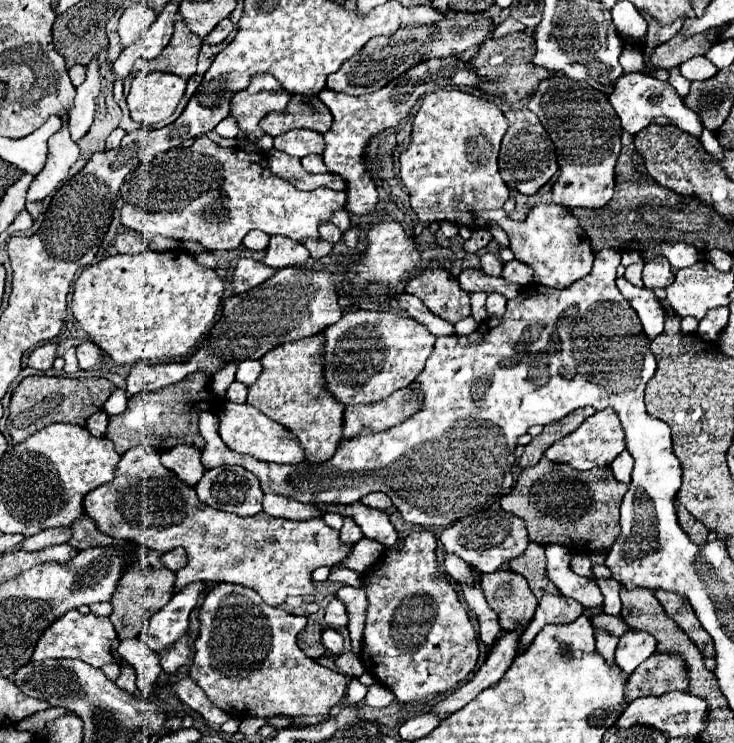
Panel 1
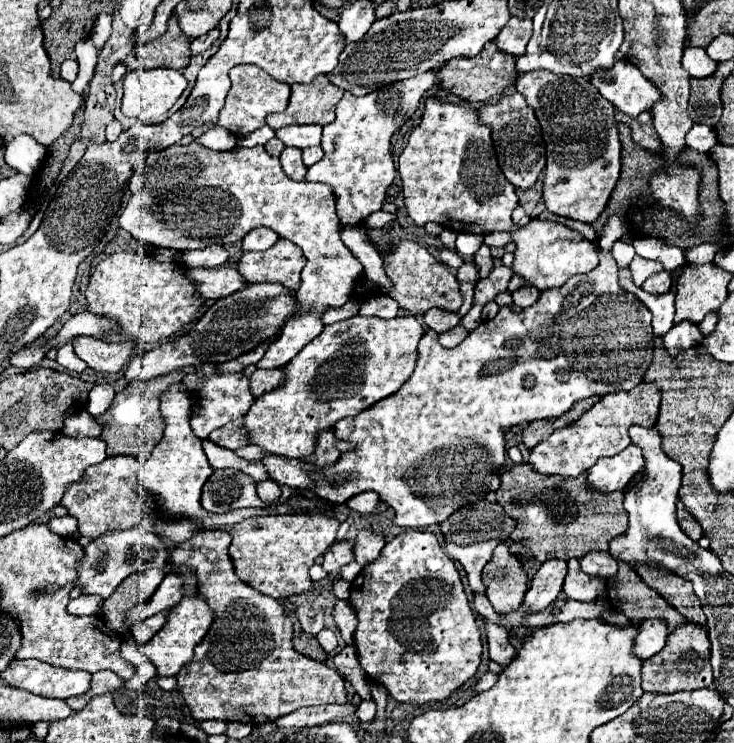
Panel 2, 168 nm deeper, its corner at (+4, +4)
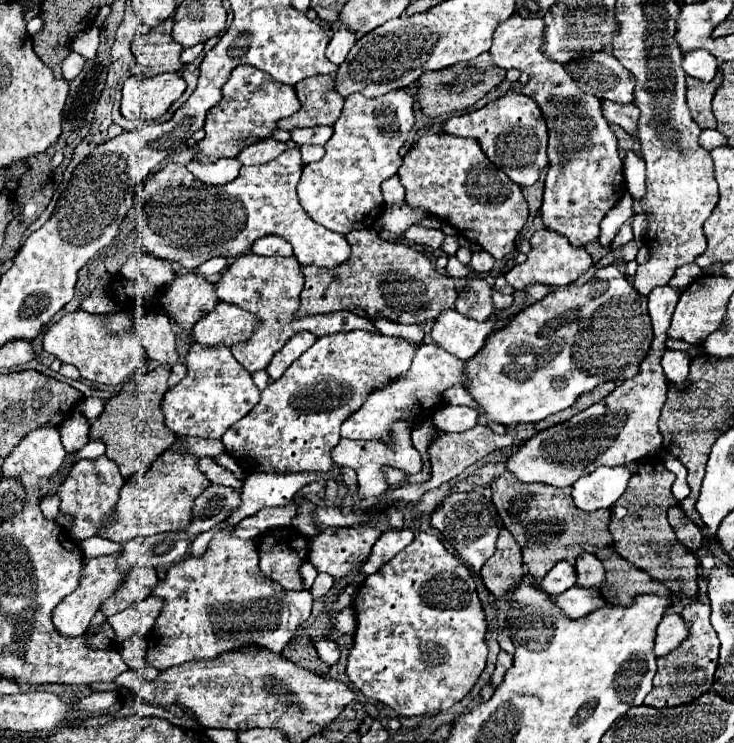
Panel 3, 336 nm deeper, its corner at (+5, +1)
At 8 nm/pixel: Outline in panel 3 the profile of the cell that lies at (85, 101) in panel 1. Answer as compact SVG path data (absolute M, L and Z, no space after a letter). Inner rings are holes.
M90 27L88 31L78 33L74 37L74 41L72 41L72 49L76 53L80 53L86 61L94 59L96 57L96 49L98 49L98 33L100 33L98 27Z

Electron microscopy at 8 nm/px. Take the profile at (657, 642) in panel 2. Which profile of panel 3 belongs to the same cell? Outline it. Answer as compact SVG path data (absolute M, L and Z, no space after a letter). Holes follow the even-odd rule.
M678 613L664 615L664 619L660 621L660 625L656 629L654 655L658 655L658 657L668 655L672 649L676 649L684 641L686 635L688 635L688 627Z

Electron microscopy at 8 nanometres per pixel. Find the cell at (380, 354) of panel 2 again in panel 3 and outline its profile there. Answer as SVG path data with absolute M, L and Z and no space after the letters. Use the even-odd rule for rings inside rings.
M346 331L340 335L320 337L284 371L280 379L276 379L262 391L262 399L258 401L258 405L224 433L222 443L226 445L226 451L240 463L246 473L330 471L330 451L340 441L342 421L346 421L352 411L358 411L364 405L364 399L368 399L368 395L376 391L376 387L384 387L384 383L398 379L404 371L408 371L414 351L416 343L382 333Z

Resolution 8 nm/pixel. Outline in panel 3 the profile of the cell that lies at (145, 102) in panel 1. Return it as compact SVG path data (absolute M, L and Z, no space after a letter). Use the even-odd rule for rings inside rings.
M178 73L156 77L128 77L122 87L120 113L126 119L156 121L186 91L186 81Z

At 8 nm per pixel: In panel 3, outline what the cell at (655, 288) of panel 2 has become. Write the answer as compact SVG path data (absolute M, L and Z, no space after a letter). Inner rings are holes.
M656 287L648 295L648 311L654 327L654 341L648 357L640 365L640 373L618 385L606 399L574 415L570 421L554 425L534 435L526 445L508 459L508 469L524 483L548 483L554 487L568 487L582 475L592 473L596 467L624 465L638 461L650 451L658 451L662 435L658 431L660 409L666 401L666 375L660 367L662 353L666 349L666 329L672 319L672 311L680 299L680 293L672 287Z

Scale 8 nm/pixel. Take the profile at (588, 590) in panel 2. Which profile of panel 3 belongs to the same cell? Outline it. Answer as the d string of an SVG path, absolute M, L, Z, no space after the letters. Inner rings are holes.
M582 553L576 559L576 587L584 587L584 589L600 589L604 585L604 567L600 563L600 559L592 553Z

